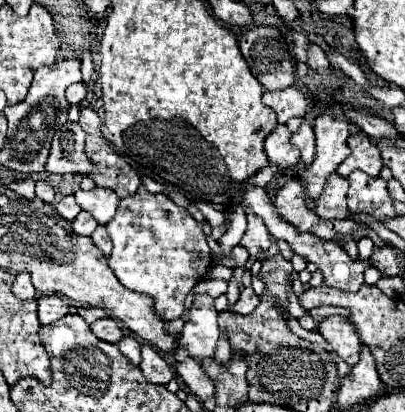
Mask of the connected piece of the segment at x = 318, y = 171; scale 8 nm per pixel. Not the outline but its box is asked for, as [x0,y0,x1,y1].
[303,104,351,200]

